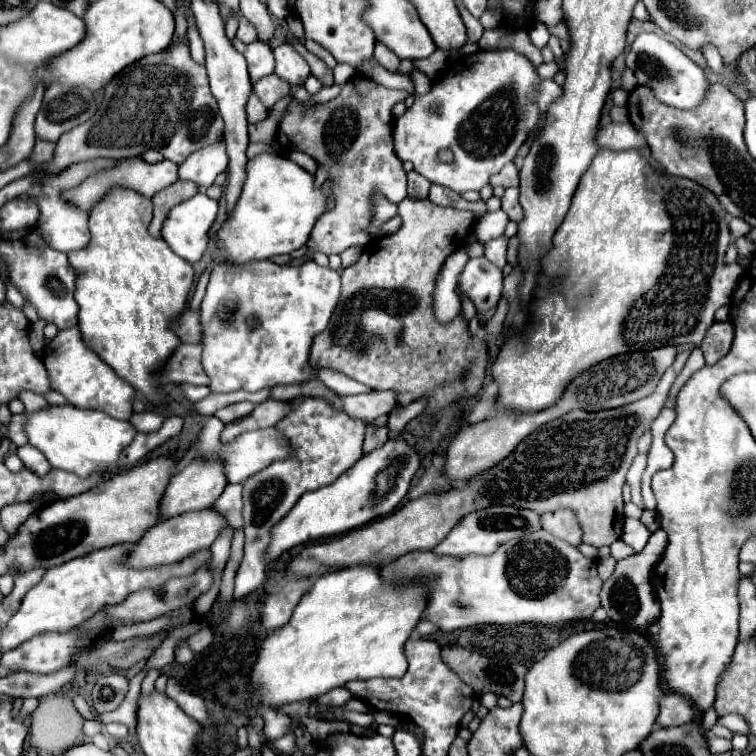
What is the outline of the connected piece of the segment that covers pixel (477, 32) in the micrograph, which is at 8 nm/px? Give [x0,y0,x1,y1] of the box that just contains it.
[458,3,482,43]

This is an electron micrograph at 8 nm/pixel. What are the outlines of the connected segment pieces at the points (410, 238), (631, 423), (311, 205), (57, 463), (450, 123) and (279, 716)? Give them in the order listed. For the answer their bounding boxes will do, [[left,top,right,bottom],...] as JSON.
[[310,197,488,413],[286,351,690,579],[206,153,326,271],[26,405,136,479],[394,49,542,193],[260,707,292,740]]

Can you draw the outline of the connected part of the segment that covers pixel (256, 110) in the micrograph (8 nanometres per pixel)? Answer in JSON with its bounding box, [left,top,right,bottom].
[246,92,268,124]

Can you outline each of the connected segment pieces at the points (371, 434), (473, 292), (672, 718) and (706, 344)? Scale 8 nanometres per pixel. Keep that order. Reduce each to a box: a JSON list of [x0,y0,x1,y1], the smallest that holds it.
[[364,425,388,453],[458,257,502,311],[658,693,696,727],[700,321,734,365]]

